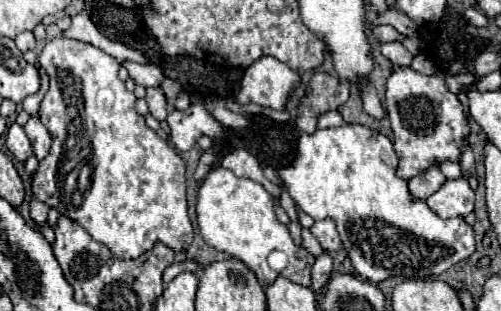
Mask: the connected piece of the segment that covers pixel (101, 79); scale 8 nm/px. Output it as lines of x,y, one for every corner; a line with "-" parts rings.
67,37
49,41
39,63
49,75
49,91
41,101
39,117
49,129
53,145
49,155
39,161
37,171
31,175
33,197
79,223
95,241
107,245
119,259
135,259
153,249
155,243
163,243
175,253
185,251
193,243
193,225
185,197
185,163
169,141
163,141
145,125
145,119
137,115
135,95
127,91
117,77
121,63
91,43

